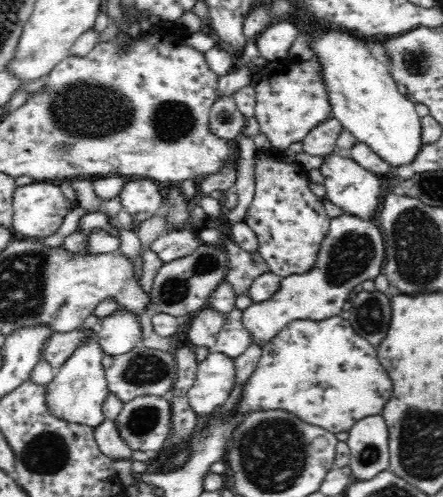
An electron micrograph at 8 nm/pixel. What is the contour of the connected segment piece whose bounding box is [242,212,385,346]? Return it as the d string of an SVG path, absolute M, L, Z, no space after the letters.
M342 212L330 217L330 228L320 242L316 262L308 272L282 277L280 288L264 302L252 303L243 310L242 323L253 340L262 344L274 338L282 328L294 320L322 321L334 318L350 301L354 288L366 280L374 281L382 274L385 263L385 240L383 232L371 218Z

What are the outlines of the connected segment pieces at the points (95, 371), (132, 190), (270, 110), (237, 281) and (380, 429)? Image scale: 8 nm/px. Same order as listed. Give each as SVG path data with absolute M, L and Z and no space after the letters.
M98 328L78 329L82 333L80 346L72 352L72 356L57 369L54 378L46 385L46 405L48 410L58 419L69 423L86 426L100 426L104 422L102 406L109 395L109 386L103 365L104 349L99 346Z
M131 178L119 193L122 208L137 224L152 218L162 206L163 185L150 179Z
M313 57L308 62L288 60L269 61L266 76L256 86L255 118L260 132L272 146L283 152L301 140L315 127L331 118L331 105L321 82L321 67Z
M224 240L228 255L226 280L237 295L248 292L250 285L262 274L269 273L269 266L258 250L248 252L233 240Z
M381 414L355 422L348 431L347 445L356 480L370 480L389 468L389 428Z

